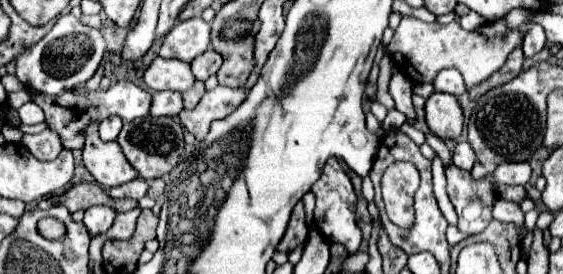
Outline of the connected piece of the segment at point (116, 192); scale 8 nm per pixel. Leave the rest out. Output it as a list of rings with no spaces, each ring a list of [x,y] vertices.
[[[137,178],[133,182],[127,182],[123,186],[117,188],[109,188],[109,196],[111,198],[133,198],[133,200],[141,200],[147,192],[147,182]]]

